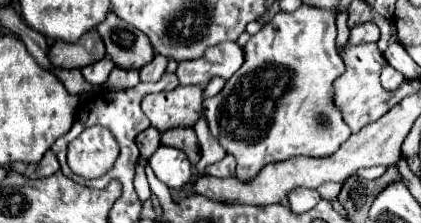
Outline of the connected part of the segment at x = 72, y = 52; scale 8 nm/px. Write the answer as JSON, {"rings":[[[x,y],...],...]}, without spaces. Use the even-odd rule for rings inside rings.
{"rings":[[[96,29],[86,31],[76,43],[54,41],[48,49],[48,61],[62,69],[80,69],[102,57],[106,57],[106,49]]]}

